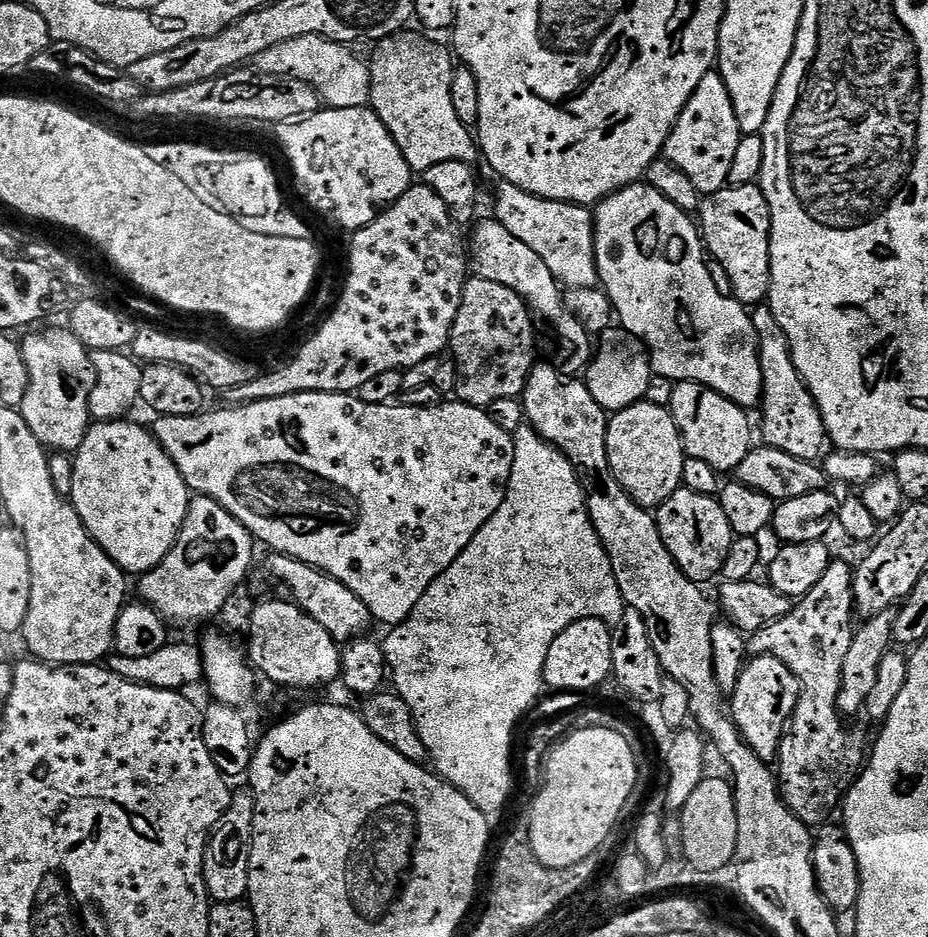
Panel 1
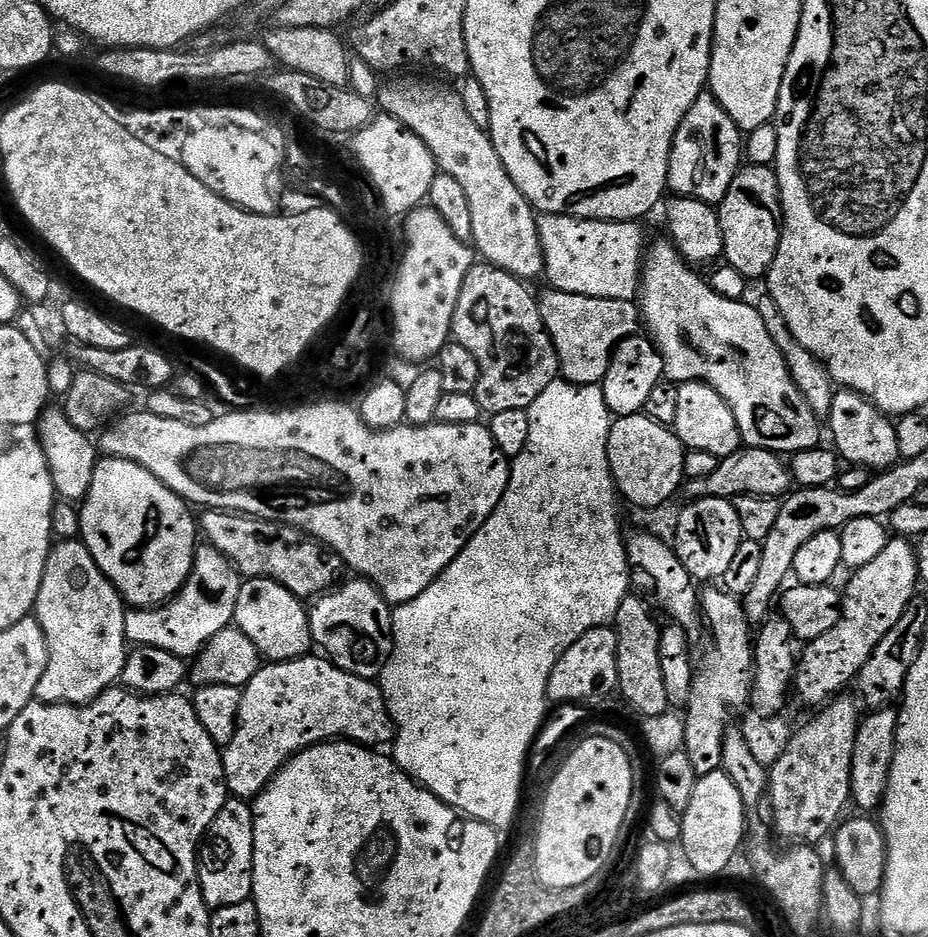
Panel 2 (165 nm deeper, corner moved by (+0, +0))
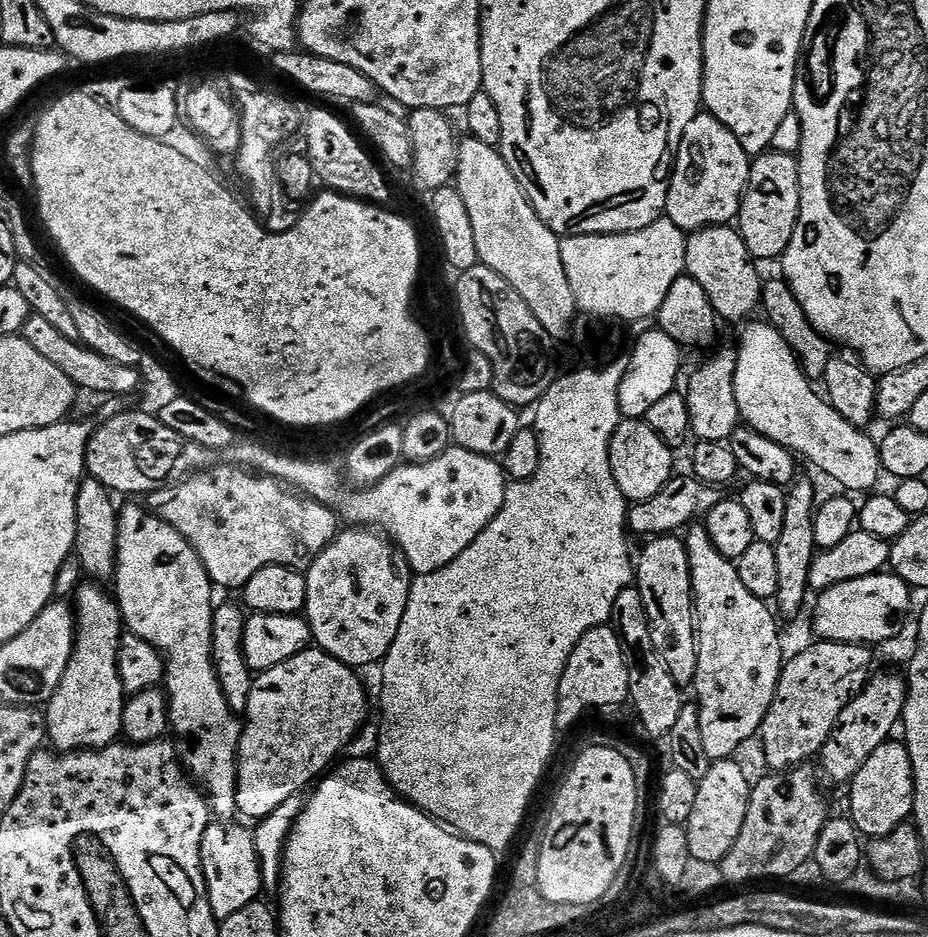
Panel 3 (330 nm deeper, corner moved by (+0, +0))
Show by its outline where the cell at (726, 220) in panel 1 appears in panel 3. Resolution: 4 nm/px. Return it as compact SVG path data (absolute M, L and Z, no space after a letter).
M769 150L751 161L748 170L748 185L744 188L744 197L740 203L738 231L746 242L746 250L753 260L779 261L784 251L790 246L790 238L794 238L794 230L800 213L800 162L793 153Z

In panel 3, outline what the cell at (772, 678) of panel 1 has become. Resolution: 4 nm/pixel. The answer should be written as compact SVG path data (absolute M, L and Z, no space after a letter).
M797 479L787 489L786 518L782 522L782 534L776 543L776 557L778 558L778 590L774 597L775 607L779 615L793 618L805 607L804 599L810 595L809 578L811 566L818 557L818 549L814 542L814 524L818 499L816 488L808 480Z

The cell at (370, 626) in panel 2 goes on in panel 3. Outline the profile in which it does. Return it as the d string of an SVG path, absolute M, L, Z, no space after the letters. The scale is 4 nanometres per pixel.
M352 526L347 530L349 532L341 531L306 569L308 589L304 606L315 647L330 653L350 668L363 670L367 664L379 665L387 656L390 646L394 646L398 626L402 626L402 614L406 614L414 573L404 553L387 535L363 526Z

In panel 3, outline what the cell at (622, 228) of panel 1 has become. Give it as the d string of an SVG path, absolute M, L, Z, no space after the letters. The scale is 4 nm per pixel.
M752 323L741 327L745 328L740 332L740 348L735 349L734 390L741 421L797 457L808 456L814 467L821 468L830 479L844 487L841 489L852 494L871 493L882 477L877 441L872 441L865 429L846 422L819 391L816 393L812 389L813 381L805 376L792 347L773 324Z

